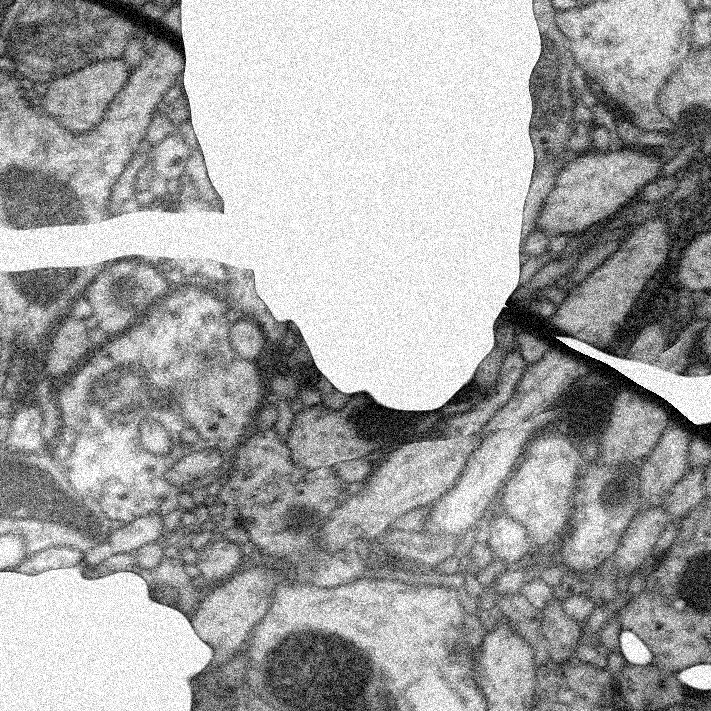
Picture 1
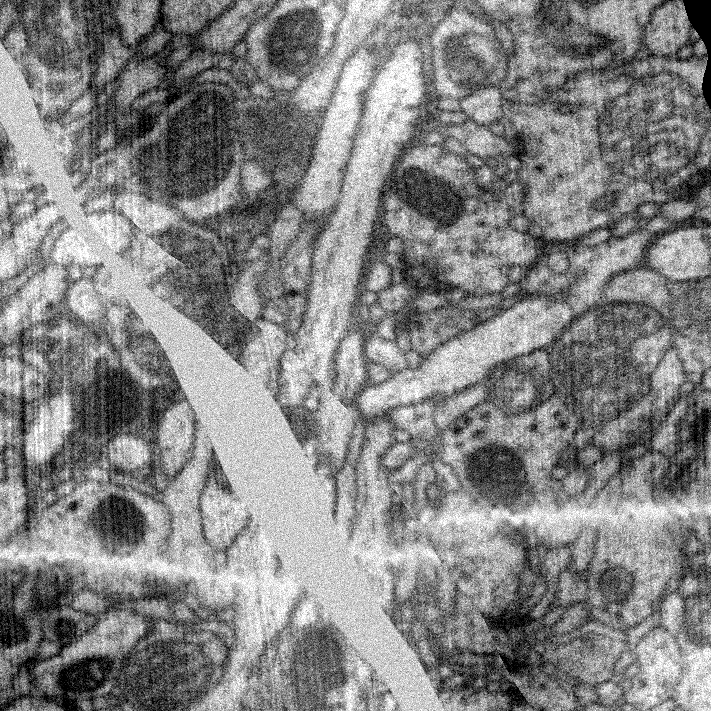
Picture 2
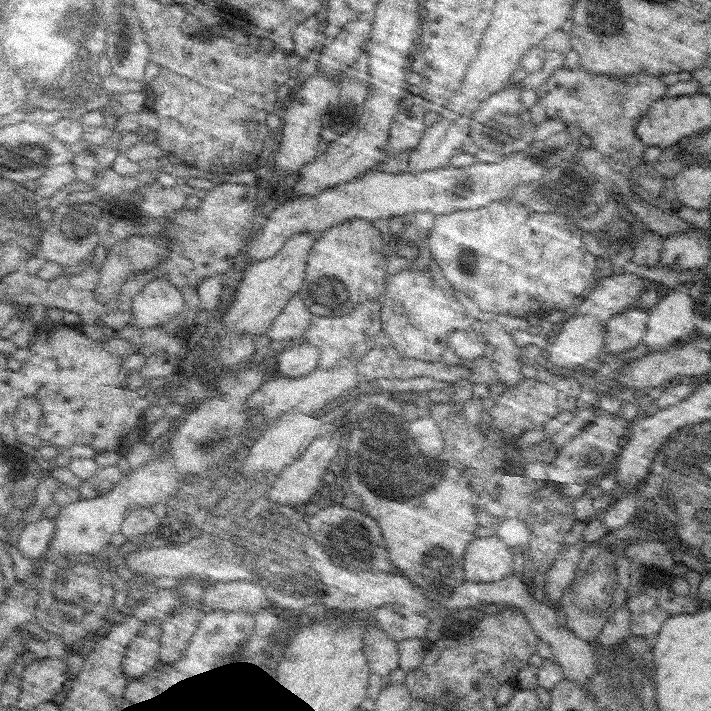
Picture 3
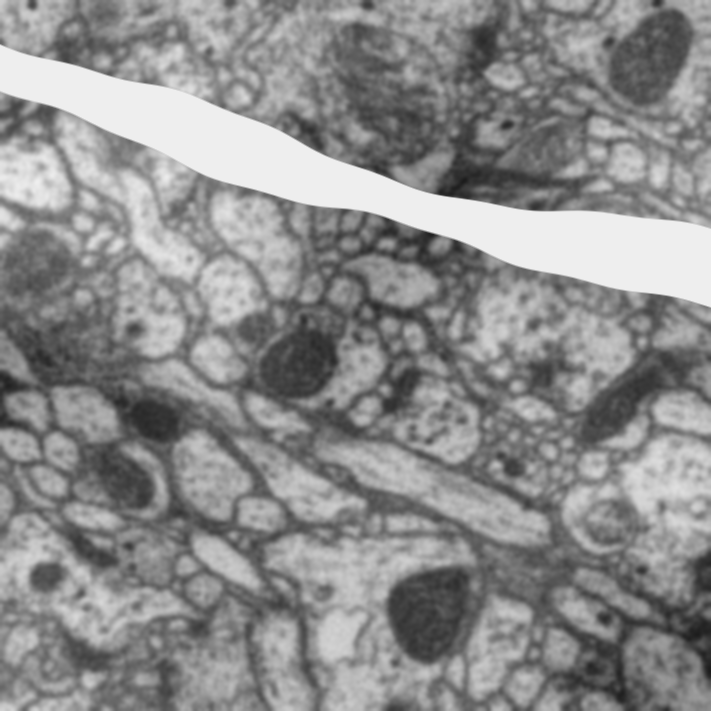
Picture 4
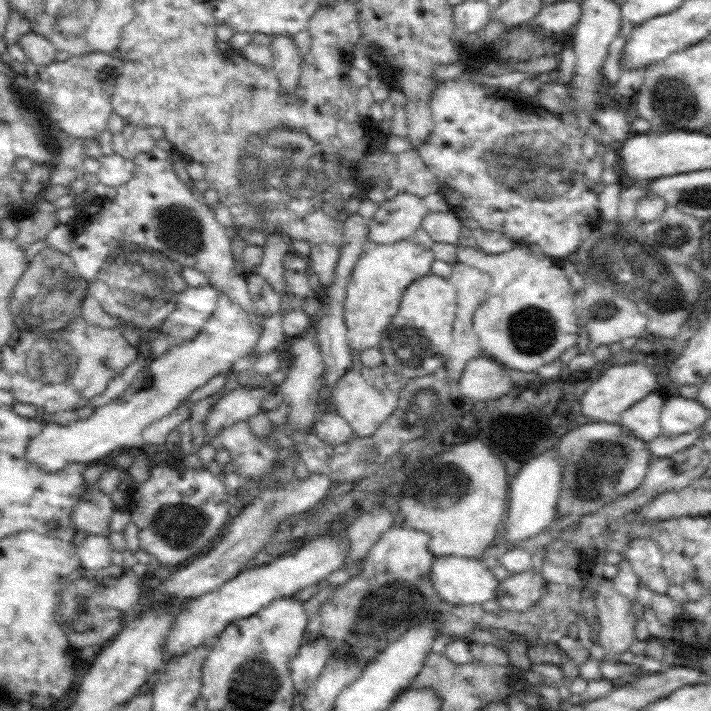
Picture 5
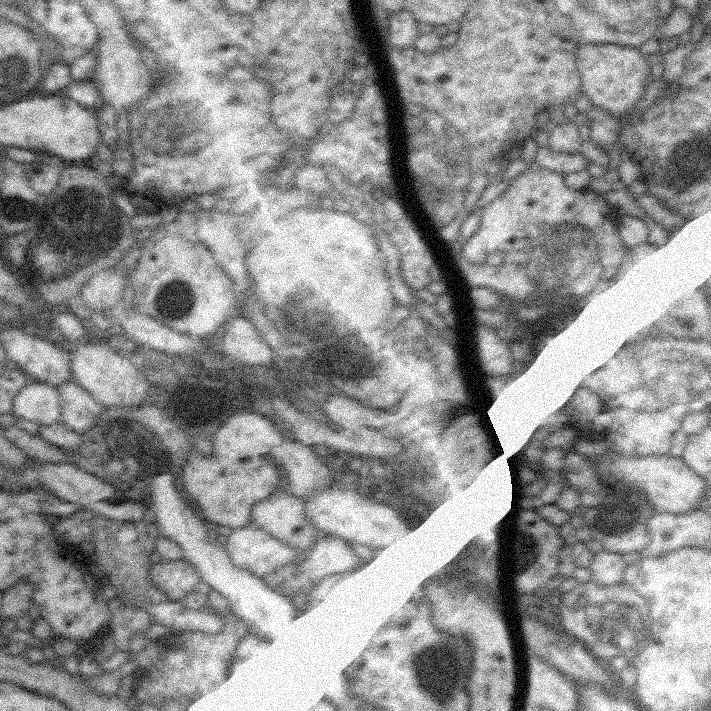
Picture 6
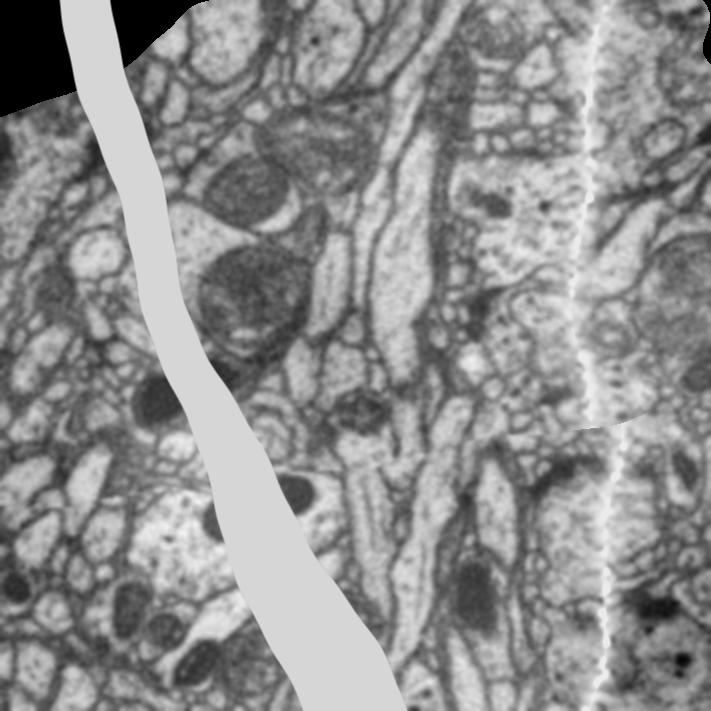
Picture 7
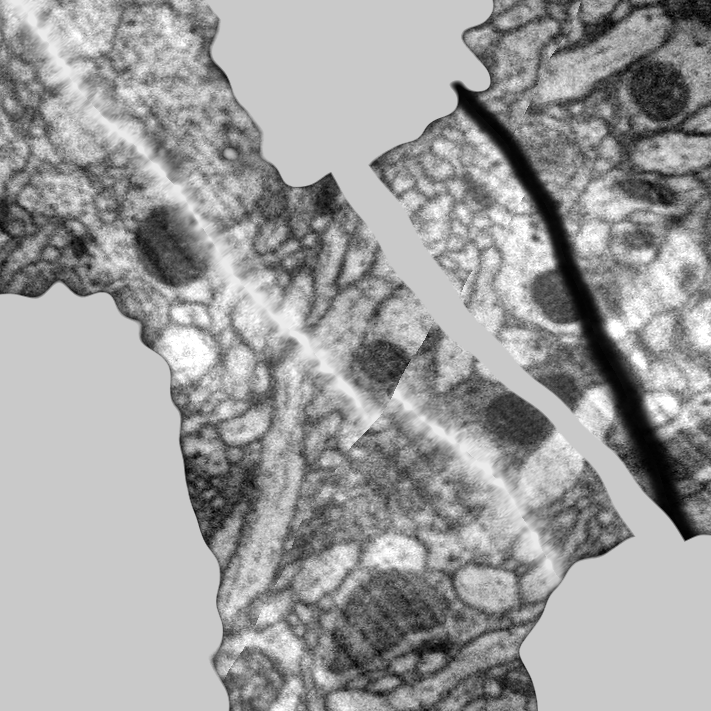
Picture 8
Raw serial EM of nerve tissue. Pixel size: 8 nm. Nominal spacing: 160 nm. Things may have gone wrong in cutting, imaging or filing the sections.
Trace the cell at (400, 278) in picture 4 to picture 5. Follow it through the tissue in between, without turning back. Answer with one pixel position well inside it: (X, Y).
(167, 381)

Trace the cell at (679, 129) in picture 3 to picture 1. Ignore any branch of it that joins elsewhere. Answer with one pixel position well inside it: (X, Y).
(595, 186)

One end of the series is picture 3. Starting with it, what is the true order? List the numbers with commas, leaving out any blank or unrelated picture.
3, 7, 2, 8, 5, 6, 4, 1

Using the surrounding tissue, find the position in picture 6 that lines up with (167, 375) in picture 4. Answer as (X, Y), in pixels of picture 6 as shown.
(206, 350)

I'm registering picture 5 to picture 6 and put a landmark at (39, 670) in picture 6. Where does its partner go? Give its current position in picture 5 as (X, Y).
(647, 687)

